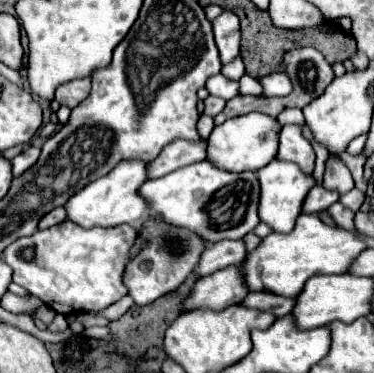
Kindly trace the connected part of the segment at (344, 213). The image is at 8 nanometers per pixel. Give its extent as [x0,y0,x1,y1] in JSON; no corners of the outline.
[326,203,354,229]

